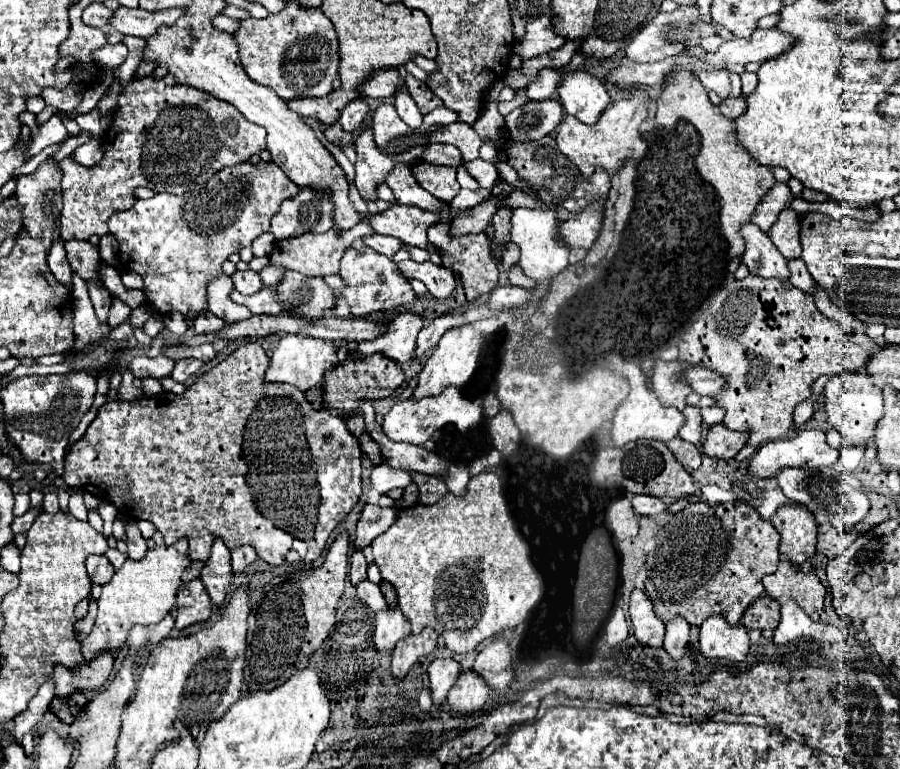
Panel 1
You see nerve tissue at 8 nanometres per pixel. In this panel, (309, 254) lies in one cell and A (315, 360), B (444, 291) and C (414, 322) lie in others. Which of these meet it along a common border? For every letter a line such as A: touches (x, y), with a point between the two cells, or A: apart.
A: apart
B: apart
C: apart

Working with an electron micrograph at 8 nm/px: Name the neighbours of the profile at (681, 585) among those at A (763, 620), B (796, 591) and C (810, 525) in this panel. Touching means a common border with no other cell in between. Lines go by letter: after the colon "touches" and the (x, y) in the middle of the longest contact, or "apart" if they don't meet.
A: touches (749, 604)
B: touches (769, 574)
C: touches (779, 537)

